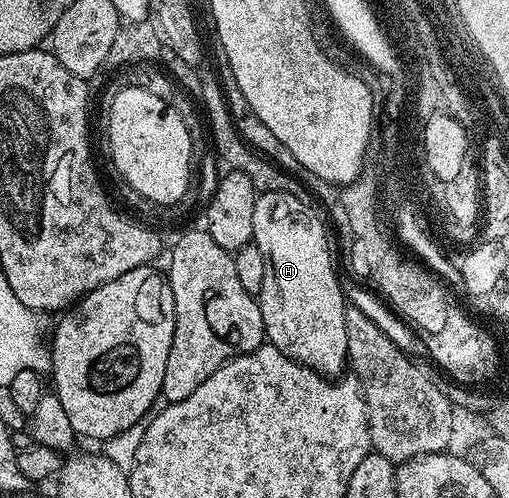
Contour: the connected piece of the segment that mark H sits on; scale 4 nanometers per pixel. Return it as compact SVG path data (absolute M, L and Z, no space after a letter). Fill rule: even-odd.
M267 192L258 196L253 205L252 240L265 257L265 281L257 296L263 334L266 342L273 344L285 357L313 369L319 375L339 377L348 370L347 342L345 341L345 300L339 275L331 264L331 247L327 244L327 231L319 215L293 193Z

